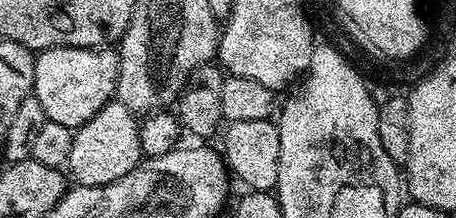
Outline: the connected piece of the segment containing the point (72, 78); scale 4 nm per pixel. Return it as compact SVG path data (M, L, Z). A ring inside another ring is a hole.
M48 48L36 56L34 94L42 102L47 119L70 129L81 128L116 94L120 57L107 48Z

